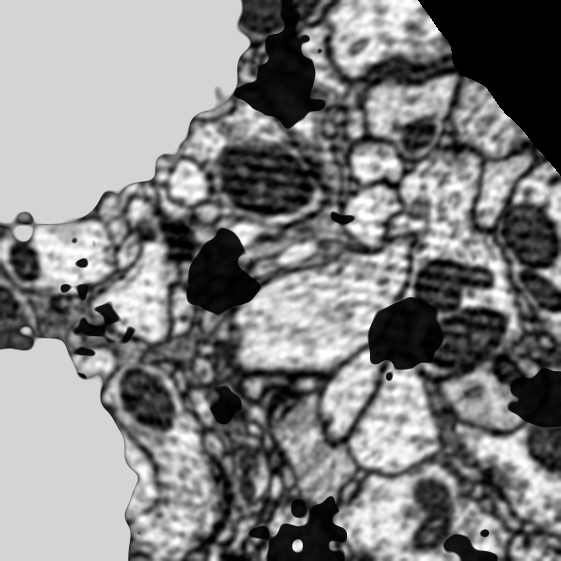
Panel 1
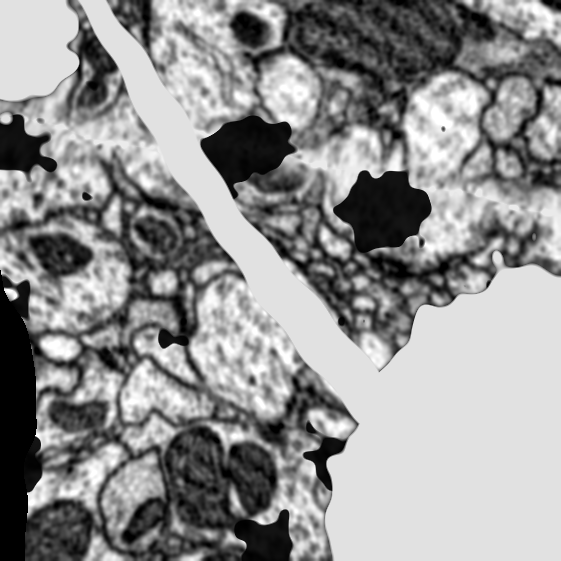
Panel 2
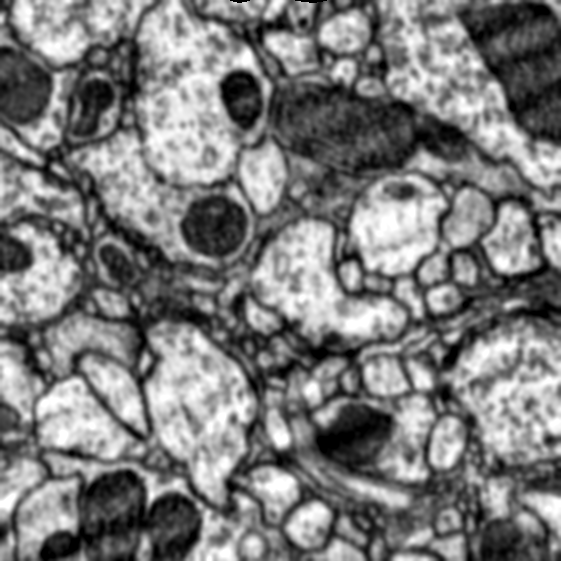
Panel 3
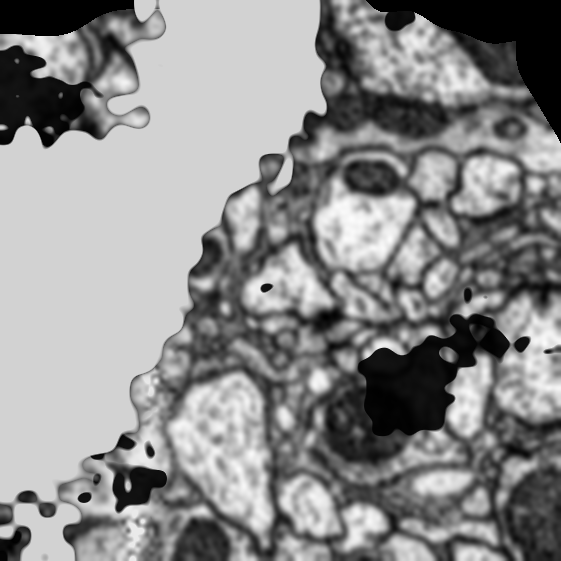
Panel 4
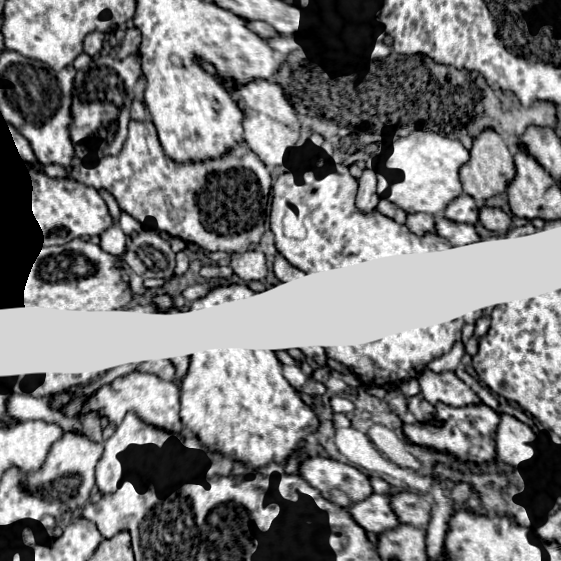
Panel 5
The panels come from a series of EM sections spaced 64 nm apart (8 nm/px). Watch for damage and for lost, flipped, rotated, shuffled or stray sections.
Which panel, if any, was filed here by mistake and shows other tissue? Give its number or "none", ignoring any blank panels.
none

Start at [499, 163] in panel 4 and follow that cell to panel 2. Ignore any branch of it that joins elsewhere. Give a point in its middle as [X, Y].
[554, 134]

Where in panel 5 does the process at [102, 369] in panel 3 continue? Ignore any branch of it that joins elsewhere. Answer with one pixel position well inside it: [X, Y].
[120, 397]

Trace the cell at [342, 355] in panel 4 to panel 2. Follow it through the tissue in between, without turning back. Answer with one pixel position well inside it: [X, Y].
[441, 300]

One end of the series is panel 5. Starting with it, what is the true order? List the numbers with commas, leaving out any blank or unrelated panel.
5, 2, 3, 1, 4

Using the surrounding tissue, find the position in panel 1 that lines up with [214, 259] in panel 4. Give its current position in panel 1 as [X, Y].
[146, 380]

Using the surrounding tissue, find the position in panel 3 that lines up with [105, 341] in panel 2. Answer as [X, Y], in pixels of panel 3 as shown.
[28, 345]

